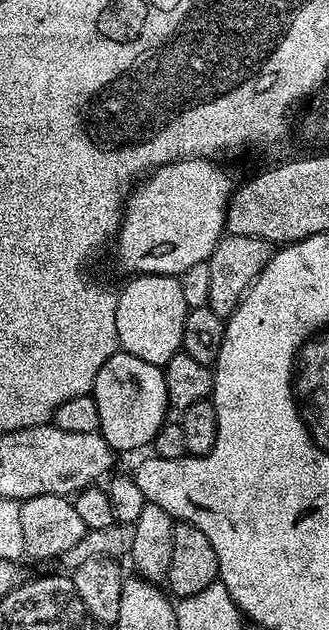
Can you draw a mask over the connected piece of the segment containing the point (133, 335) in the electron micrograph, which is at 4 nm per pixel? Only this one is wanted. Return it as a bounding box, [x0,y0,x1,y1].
[116,275,188,368]

